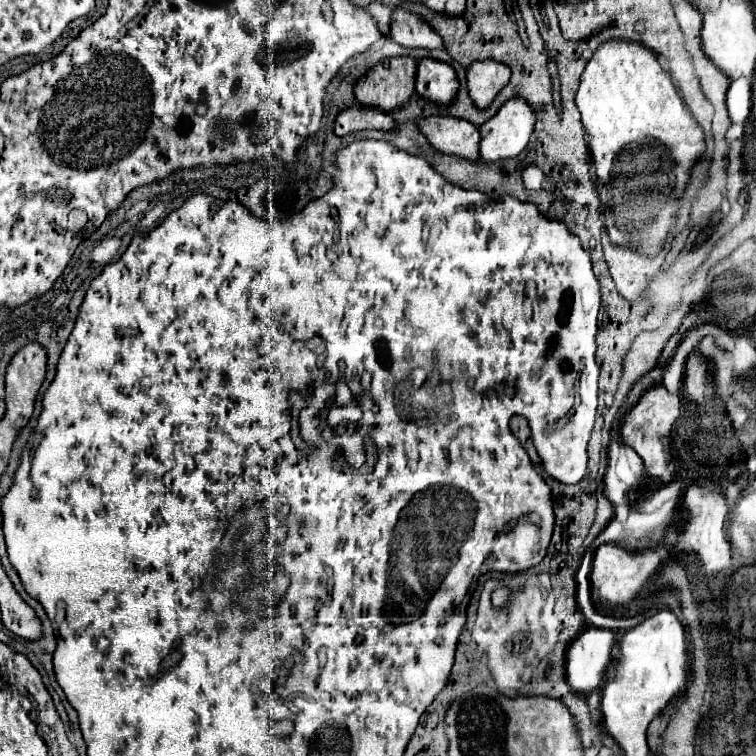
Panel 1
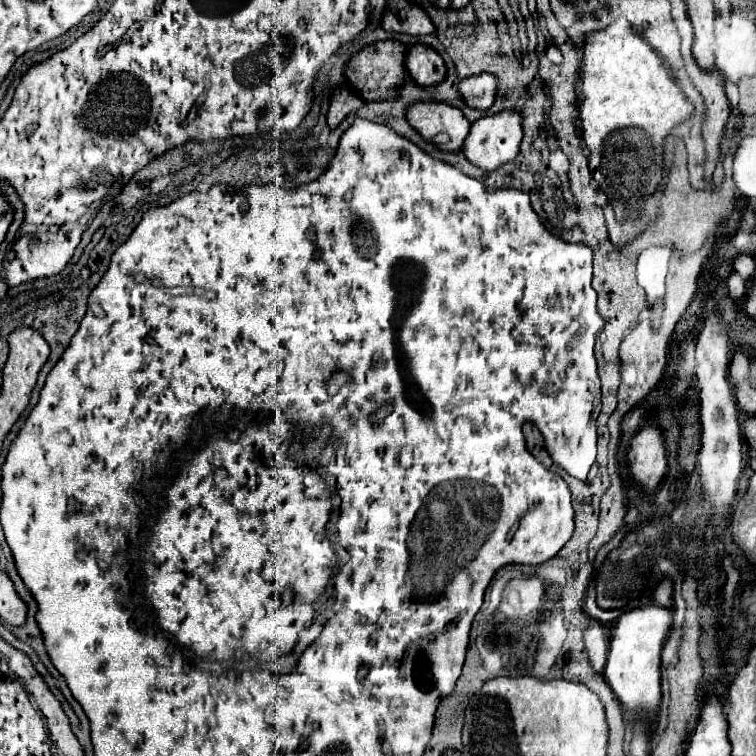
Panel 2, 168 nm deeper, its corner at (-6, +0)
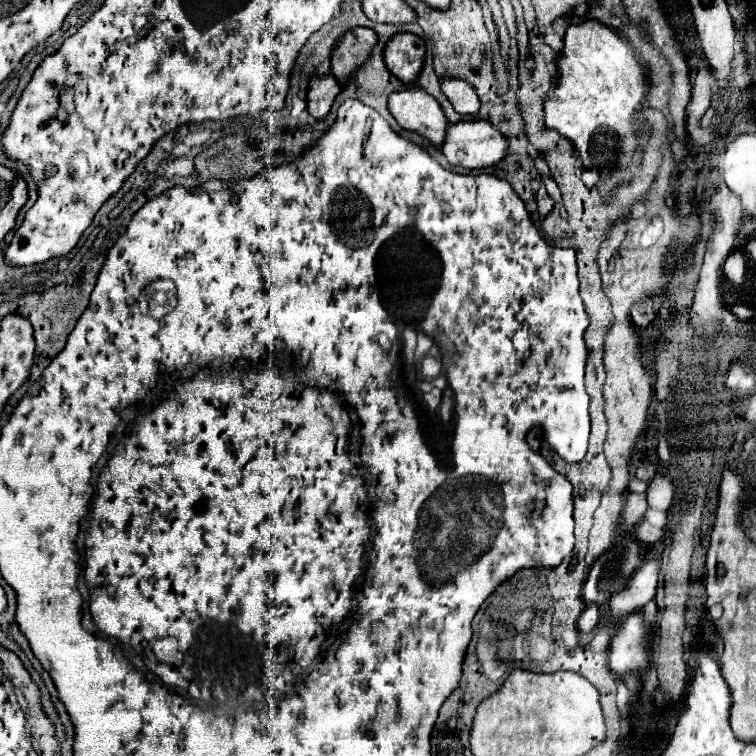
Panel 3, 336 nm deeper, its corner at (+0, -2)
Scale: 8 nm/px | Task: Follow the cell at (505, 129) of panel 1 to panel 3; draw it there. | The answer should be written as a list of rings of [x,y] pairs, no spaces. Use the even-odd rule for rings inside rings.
[[[487,120],[449,124],[441,152],[451,166],[487,168],[497,164],[507,150],[507,140]]]

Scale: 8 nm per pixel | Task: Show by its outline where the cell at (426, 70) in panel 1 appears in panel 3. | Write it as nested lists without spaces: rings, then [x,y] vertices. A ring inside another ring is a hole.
[[[399,32],[397,36],[391,36],[383,52],[387,68],[403,84],[413,82],[419,76],[423,56],[425,56],[425,42],[411,32]]]

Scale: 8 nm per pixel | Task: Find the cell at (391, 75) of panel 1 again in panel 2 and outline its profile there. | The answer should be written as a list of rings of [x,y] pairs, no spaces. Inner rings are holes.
[[[395,40],[377,42],[373,46],[363,48],[361,52],[357,52],[351,58],[351,62],[347,64],[345,76],[351,84],[351,88],[355,88],[365,102],[393,100],[393,98],[399,98],[399,92],[405,84],[405,76],[407,76],[405,58],[407,58],[407,46],[405,44],[395,42]]]

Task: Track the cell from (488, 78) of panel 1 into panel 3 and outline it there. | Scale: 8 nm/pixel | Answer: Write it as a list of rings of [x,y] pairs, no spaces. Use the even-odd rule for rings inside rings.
[[[441,78],[441,88],[451,106],[459,114],[477,114],[479,112],[479,96],[475,94],[473,86],[465,80],[457,78]]]

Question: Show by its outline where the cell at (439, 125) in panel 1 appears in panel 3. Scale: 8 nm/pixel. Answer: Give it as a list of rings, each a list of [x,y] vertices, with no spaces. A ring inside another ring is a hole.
[[[405,88],[403,92],[391,92],[387,104],[401,128],[417,132],[441,148],[449,124],[439,102],[431,94],[423,92],[423,88]]]

